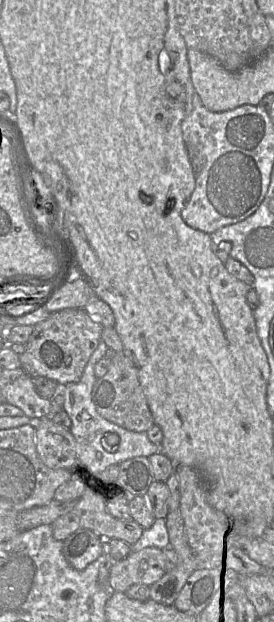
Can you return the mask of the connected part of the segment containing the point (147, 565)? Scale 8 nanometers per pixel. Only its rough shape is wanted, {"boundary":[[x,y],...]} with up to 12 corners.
{"boundary":[[147,547],[116,561],[113,591],[150,586],[164,574],[163,550]]}

